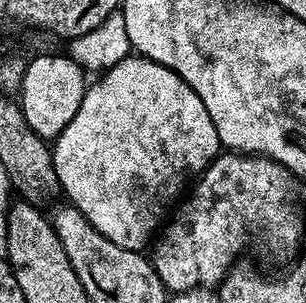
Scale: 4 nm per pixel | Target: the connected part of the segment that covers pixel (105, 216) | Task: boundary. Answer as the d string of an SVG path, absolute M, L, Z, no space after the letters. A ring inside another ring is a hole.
M141 55L125 57L123 61L105 70L99 77L102 78L95 85L93 82L87 88L84 99L80 103L80 111L76 111L72 123L68 123L68 127L64 127L64 131L53 142L54 170L58 176L61 192L63 194L66 192L65 200L69 204L75 205L86 216L88 223L92 223L92 227L96 227L96 231L100 231L100 235L112 239L112 243L125 249L141 250L142 244L146 240L149 242L155 236L156 230L163 224L164 218L171 212L172 206L183 196L182 188L185 187L186 180L190 176L193 178L195 175L201 174L202 170L219 156L220 142L216 135L216 123L212 123L212 115L208 115L208 107L204 107L200 95L196 95L196 91L192 91L192 87L188 87L188 83L184 83L180 74L160 63L148 60L147 57Z

